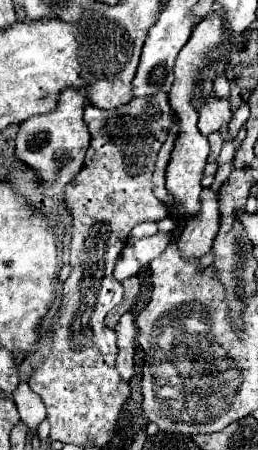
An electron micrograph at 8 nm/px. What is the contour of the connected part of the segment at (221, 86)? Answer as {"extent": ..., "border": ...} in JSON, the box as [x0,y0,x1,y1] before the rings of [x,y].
{"extent":[213,73,229,97],"border":[[[225,73],[215,77],[215,81],[213,81],[213,89],[215,89],[215,93],[217,93],[219,97],[227,97],[227,95],[229,95],[229,79],[227,79]]]}

